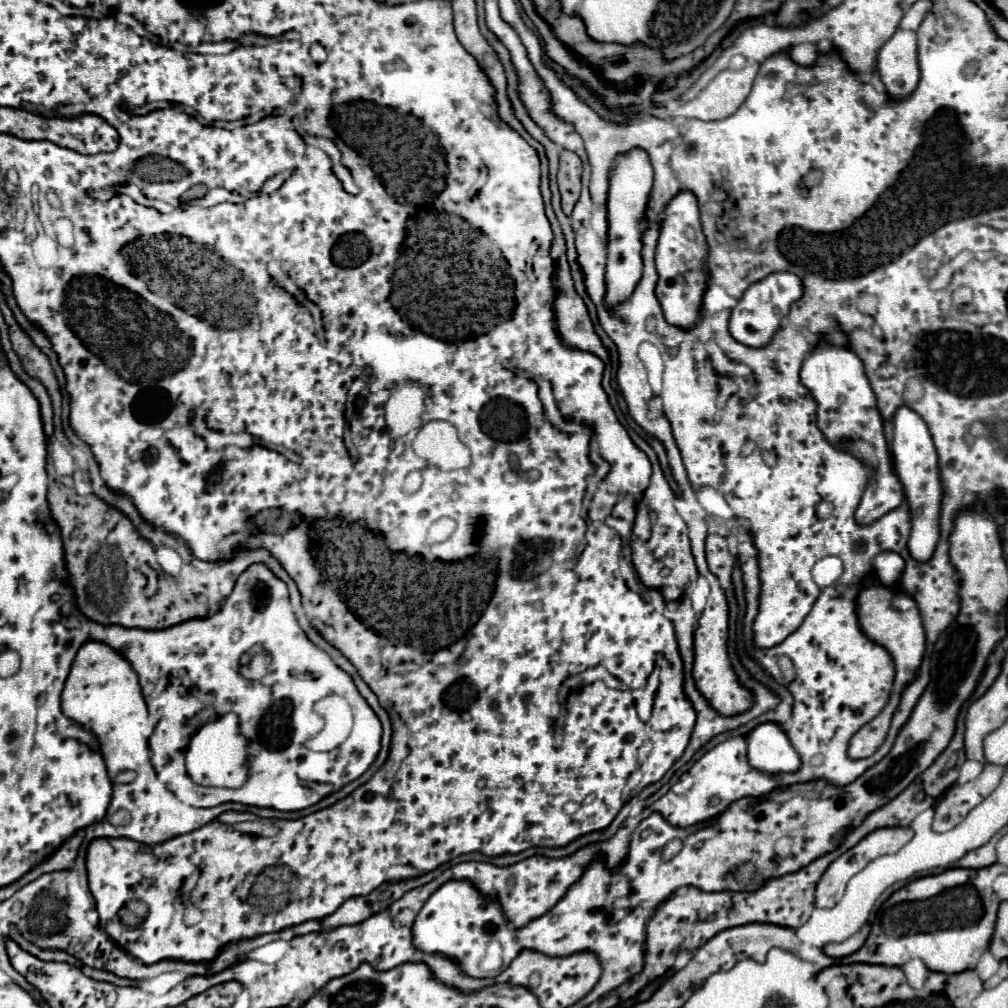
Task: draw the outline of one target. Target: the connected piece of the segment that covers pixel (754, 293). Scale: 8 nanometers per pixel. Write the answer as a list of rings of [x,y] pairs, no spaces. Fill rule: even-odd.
[[[774,272],[760,282],[754,282],[742,294],[740,302],[732,310],[730,334],[746,346],[764,348],[772,340],[772,336],[778,332],[778,326],[780,326],[784,314],[788,314],[790,304],[794,300],[798,300],[800,296],[802,296],[802,284],[800,284],[800,278],[792,272]]]

